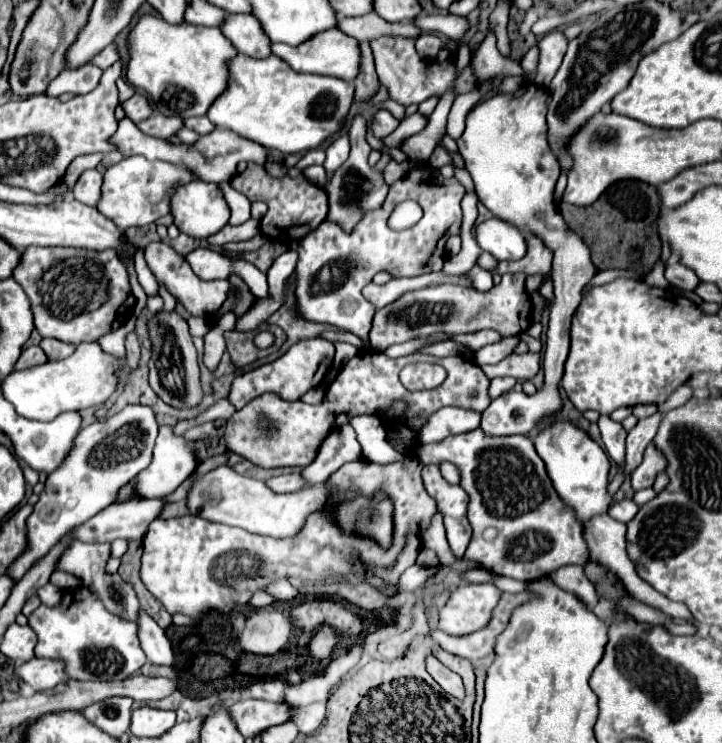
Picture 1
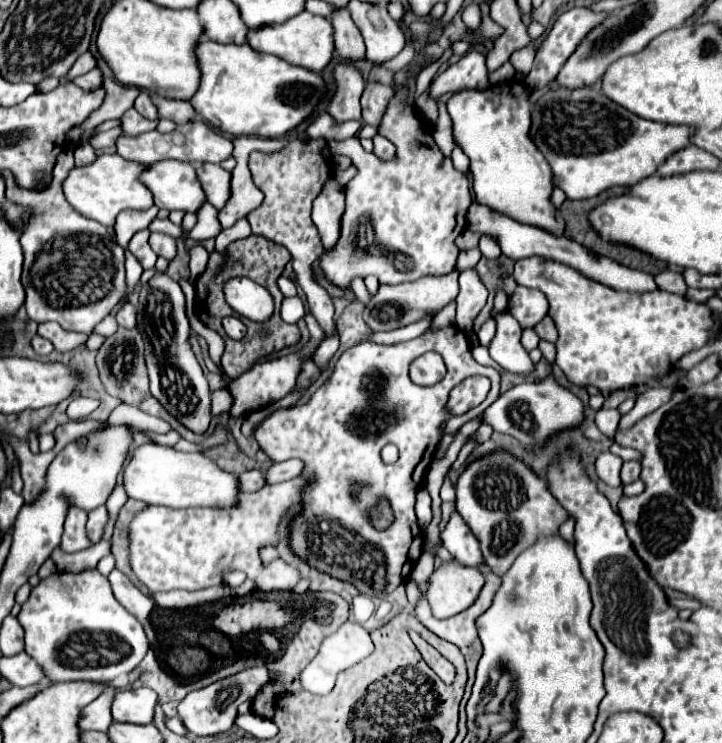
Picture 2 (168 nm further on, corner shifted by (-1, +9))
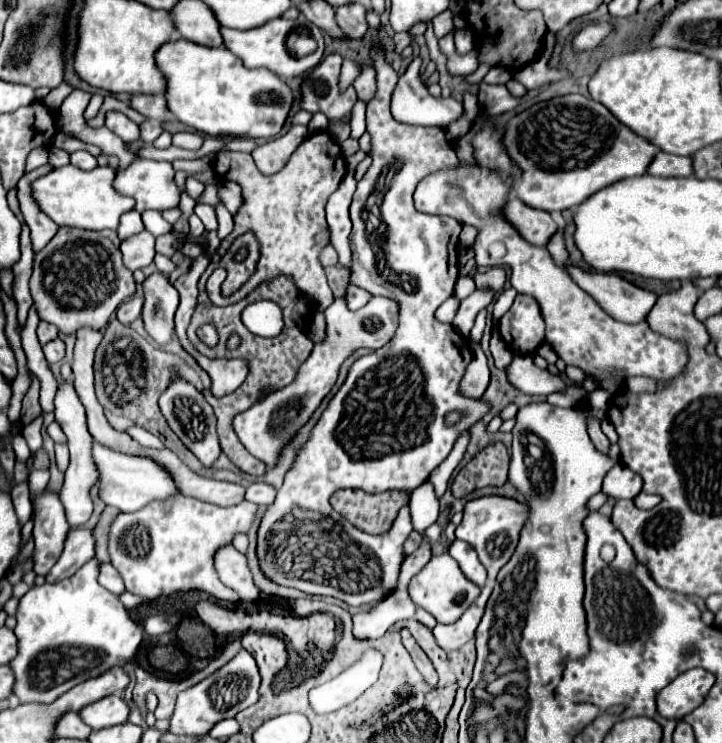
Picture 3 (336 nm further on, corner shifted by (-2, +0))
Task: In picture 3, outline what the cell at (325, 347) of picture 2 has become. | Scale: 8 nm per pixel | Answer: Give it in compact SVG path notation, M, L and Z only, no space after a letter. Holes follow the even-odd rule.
M347 287L345 289L345 293L343 293L343 299L345 299L345 303L347 303L347 307L351 309L351 311L355 311L355 309L359 309L359 307L363 307L369 299L371 299L371 293L367 293L367 291L363 291L363 289L357 289L357 287Z

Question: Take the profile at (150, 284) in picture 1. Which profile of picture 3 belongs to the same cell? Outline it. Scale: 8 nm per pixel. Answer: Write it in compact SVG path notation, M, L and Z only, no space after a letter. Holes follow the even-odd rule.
M149 231L131 235L125 241L121 241L121 253L123 253L123 263L131 271L147 267L155 257L155 237Z

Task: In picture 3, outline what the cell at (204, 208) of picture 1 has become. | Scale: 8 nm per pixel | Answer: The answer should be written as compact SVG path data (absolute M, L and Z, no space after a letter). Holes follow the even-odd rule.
M137 157L127 169L117 169L113 185L121 195L135 199L135 209L139 213L147 209L165 211L179 205L181 191L173 175L171 163Z

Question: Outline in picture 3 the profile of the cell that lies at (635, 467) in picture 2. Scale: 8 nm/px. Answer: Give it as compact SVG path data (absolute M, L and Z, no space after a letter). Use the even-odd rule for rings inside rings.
M617 463L603 479L603 491L613 499L635 499L641 493L641 477Z

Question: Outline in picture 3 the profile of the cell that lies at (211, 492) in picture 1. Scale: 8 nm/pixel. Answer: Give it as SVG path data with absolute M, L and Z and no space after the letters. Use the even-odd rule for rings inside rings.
M93 443L93 457L99 469L99 479L97 479L99 497L109 507L117 507L123 513L129 513L145 507L155 499L165 499L177 493L171 475L147 457L127 457L127 455L109 451L99 443Z

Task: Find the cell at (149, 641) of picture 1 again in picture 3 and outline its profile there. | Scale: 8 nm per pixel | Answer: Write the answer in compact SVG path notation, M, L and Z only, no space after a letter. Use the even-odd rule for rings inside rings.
M99 563L99 583L109 589L113 595L119 595L125 591L123 581L119 577L119 573L113 569L111 563Z

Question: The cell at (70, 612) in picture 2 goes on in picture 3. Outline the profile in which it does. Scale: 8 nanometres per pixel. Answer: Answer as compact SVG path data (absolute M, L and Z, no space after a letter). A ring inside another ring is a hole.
M91 559L73 577L53 585L45 583L41 587L33 587L19 599L15 615L17 617L15 635L19 639L17 645L19 653L9 663L15 673L13 695L19 699L19 703L43 703L43 705L53 703L59 695L63 695L71 687L101 675L113 665L127 667L129 661L135 657L139 643L143 639L143 627L129 617L129 611L115 595L111 595L97 583L97 567L99 561Z

